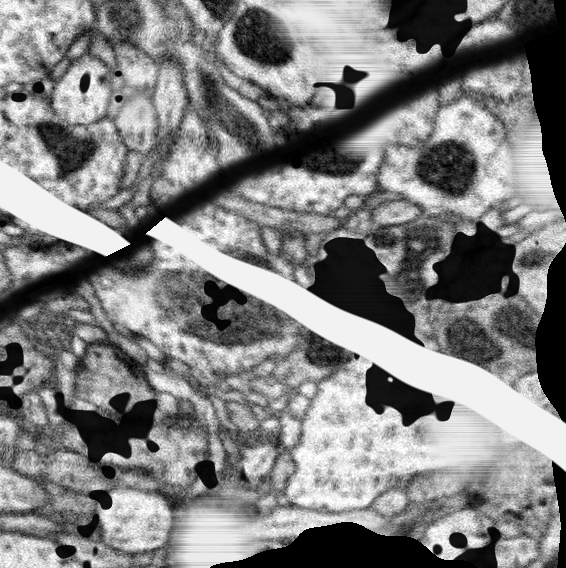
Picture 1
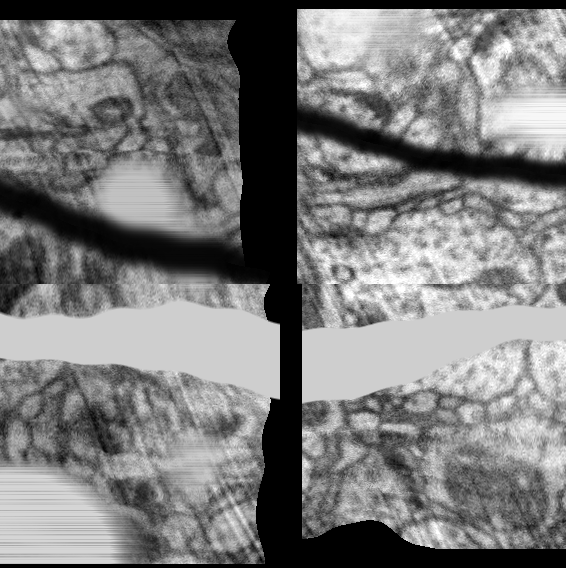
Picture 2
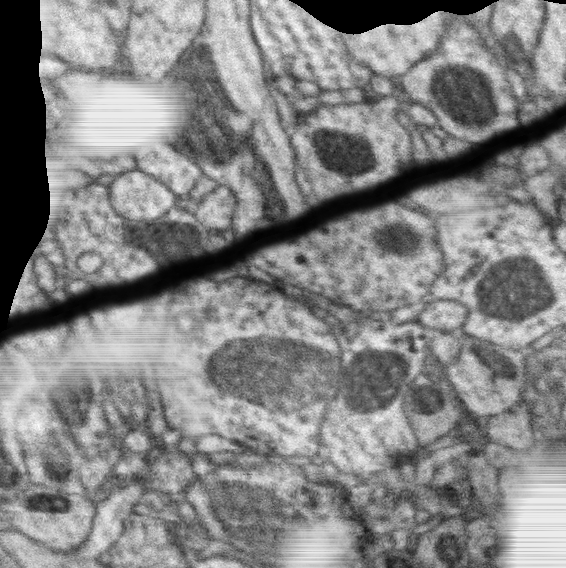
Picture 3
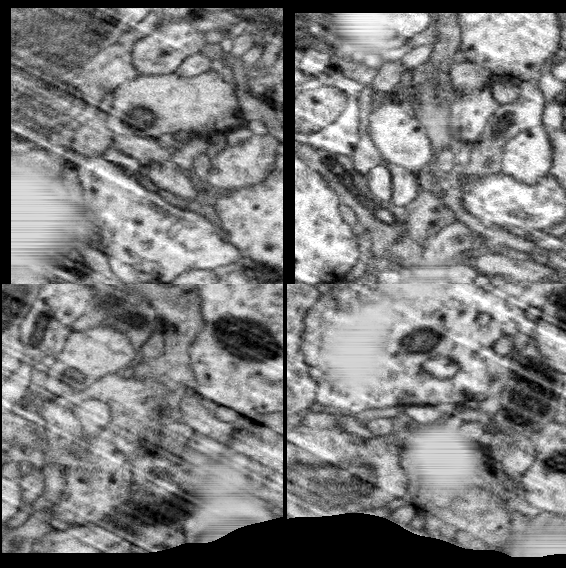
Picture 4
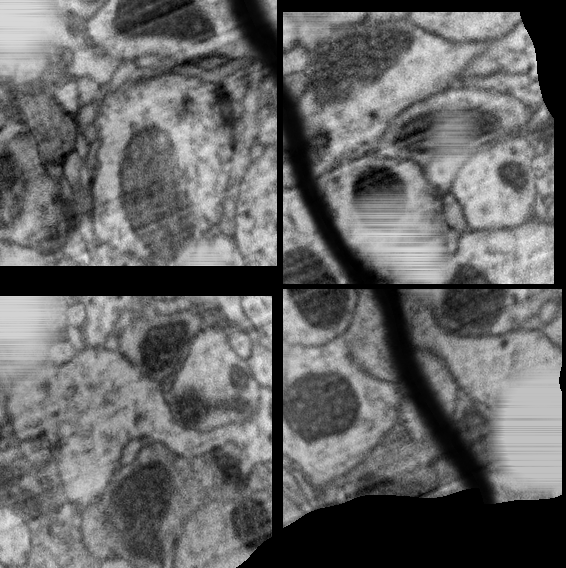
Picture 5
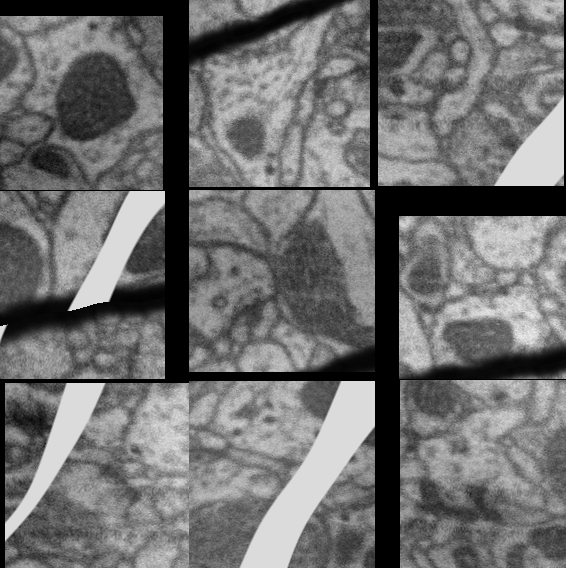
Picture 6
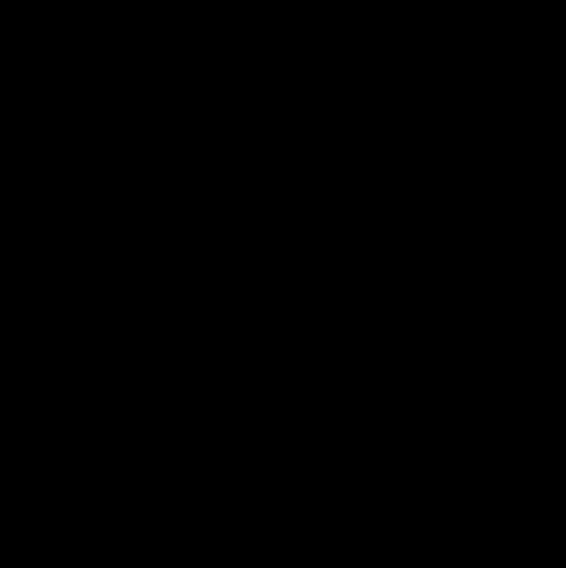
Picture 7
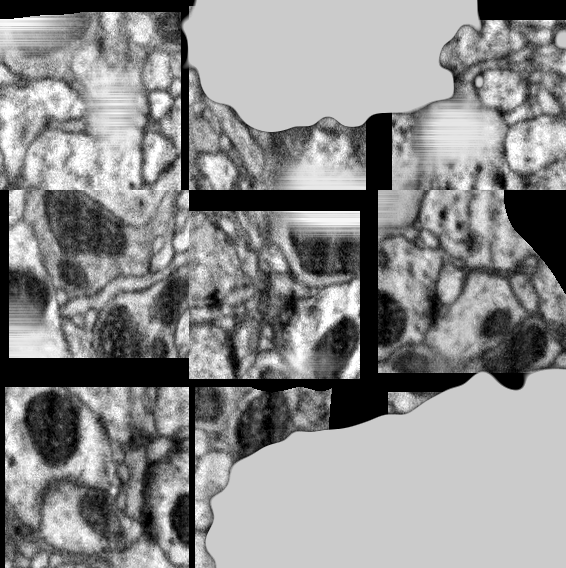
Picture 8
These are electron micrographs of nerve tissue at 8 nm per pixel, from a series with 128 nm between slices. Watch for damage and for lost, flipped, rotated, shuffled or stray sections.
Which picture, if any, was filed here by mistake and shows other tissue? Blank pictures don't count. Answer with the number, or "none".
none

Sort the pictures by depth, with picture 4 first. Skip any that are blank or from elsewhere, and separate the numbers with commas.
4, 2, 3, 6, 5, 1, 8

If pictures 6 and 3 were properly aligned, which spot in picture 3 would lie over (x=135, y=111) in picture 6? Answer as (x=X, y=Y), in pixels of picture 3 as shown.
(x=557, y=302)

